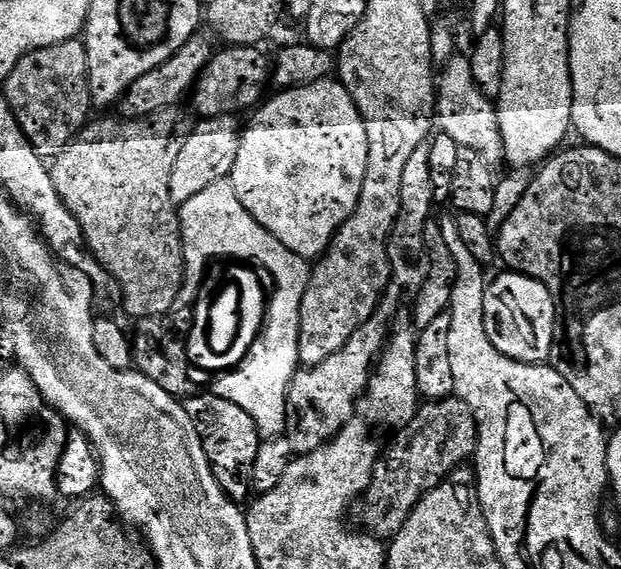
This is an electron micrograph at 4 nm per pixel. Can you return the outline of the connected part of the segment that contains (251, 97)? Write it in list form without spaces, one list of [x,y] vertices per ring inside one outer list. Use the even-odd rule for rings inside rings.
[[[228,45],[223,49],[227,50],[216,49],[212,53],[209,64],[200,72],[189,98],[189,102],[195,105],[194,113],[199,113],[200,119],[239,116],[242,110],[250,111],[258,107],[268,93],[267,82],[269,86],[273,78],[272,59],[266,58],[259,46]]]

